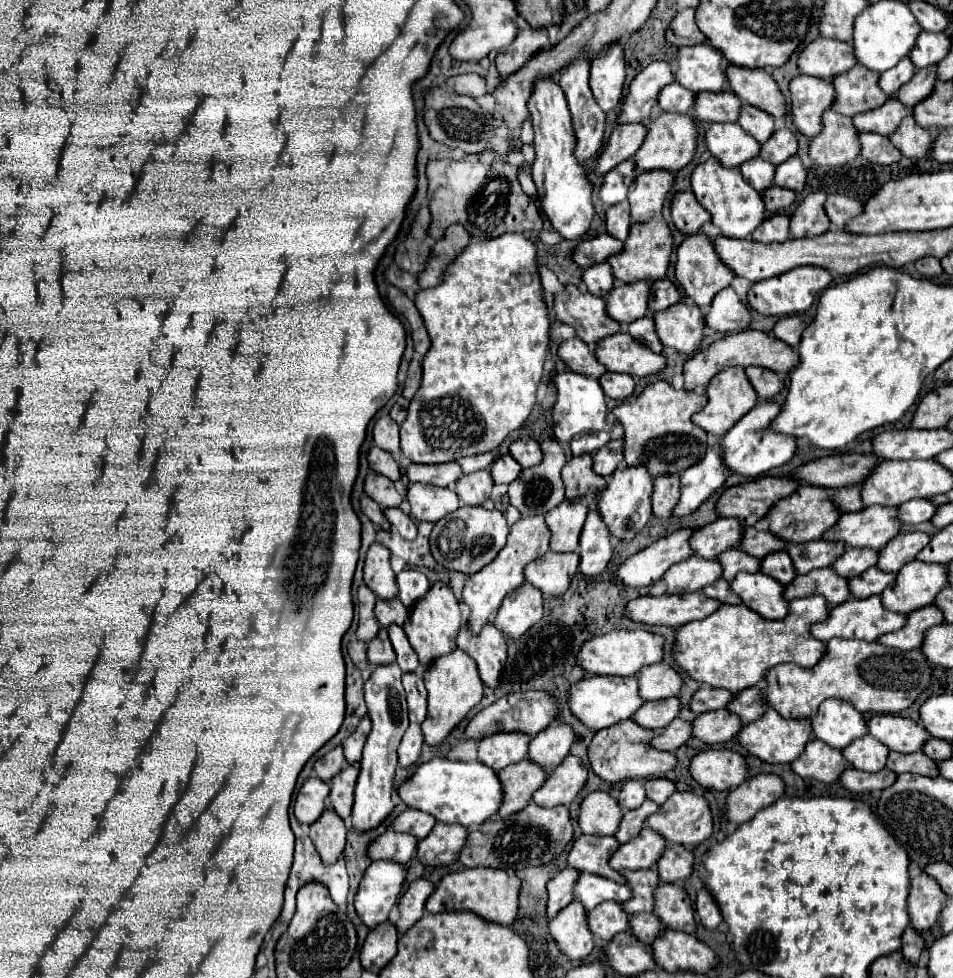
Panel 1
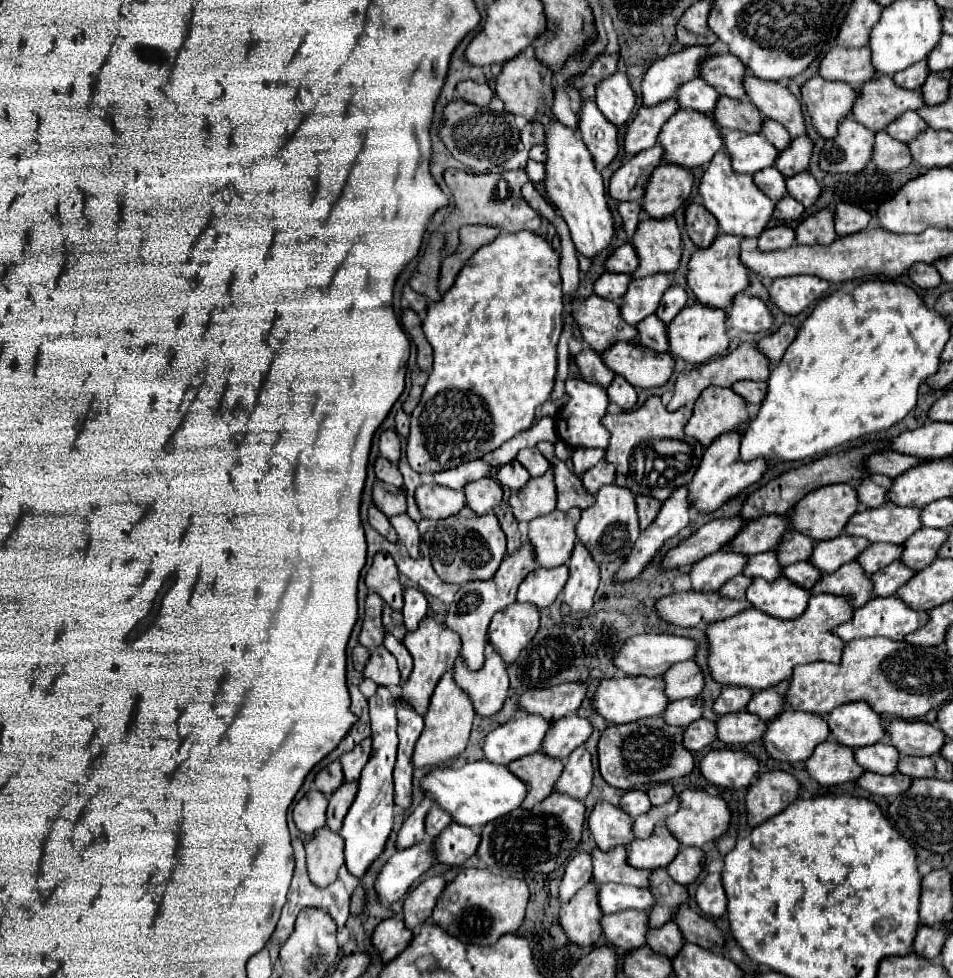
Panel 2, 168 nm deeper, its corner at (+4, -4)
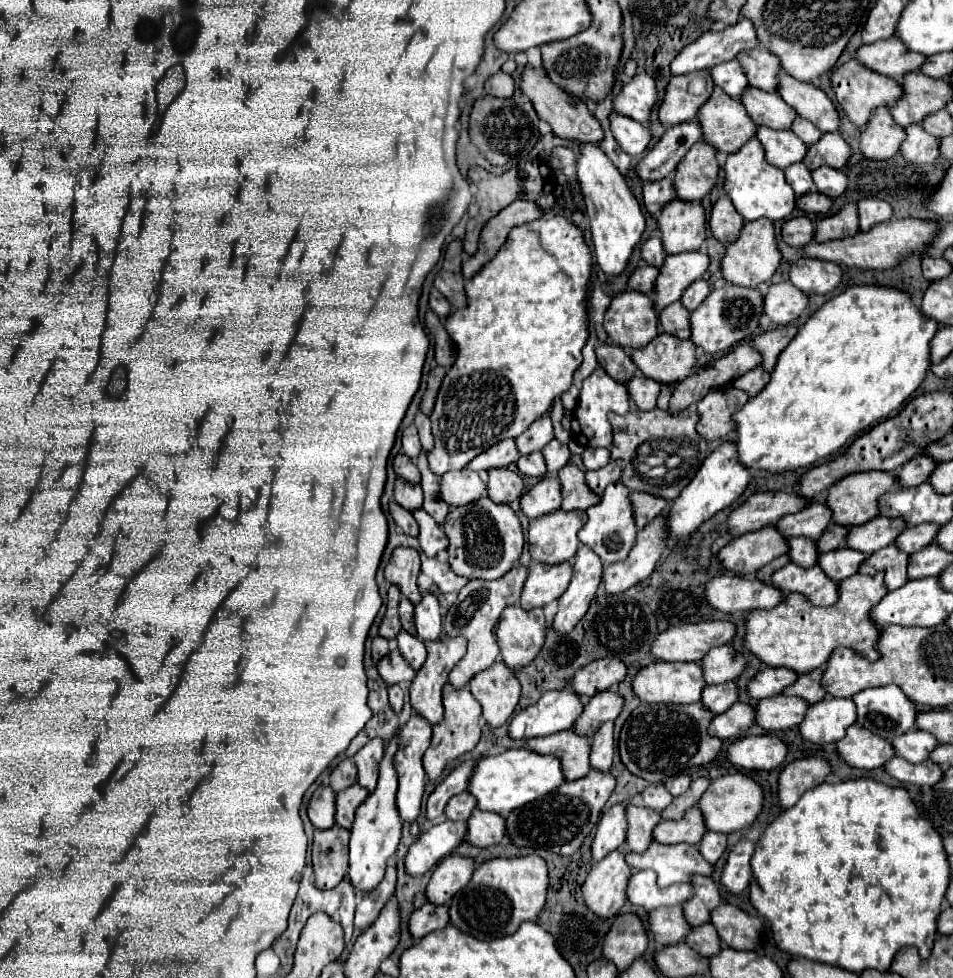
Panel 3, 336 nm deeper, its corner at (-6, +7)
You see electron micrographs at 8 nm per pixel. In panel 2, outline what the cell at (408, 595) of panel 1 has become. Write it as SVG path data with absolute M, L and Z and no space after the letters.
M407 587L403 591L403 599L405 599L405 605L403 605L403 621L405 621L405 627L409 631L415 631L419 621L429 613L429 607L427 607L427 599L423 595L423 591L415 589L415 587Z

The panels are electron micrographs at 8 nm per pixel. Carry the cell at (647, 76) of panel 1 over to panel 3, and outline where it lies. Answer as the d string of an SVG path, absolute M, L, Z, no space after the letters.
M743 18L725 30L709 30L685 46L671 62L671 72L677 76L695 70L711 70L721 62L733 60L739 52L753 48L757 48L757 34L751 20Z

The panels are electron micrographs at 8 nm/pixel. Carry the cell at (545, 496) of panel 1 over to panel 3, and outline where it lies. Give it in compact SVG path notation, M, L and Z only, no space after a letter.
M555 476L541 478L521 496L521 510L529 520L557 512L561 508L561 484Z

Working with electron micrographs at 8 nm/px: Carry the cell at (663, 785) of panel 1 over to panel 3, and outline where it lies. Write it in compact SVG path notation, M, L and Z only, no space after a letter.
M681 774L681 776L675 776L675 778L667 780L667 782L665 782L665 788L667 788L673 796L679 796L679 794L683 794L683 792L689 788L689 784L691 784L691 778L689 778L687 774Z

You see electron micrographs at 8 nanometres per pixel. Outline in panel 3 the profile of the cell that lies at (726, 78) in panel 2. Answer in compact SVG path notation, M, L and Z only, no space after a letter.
M759 46L749 52L741 52L737 56L743 70L747 72L749 84L755 88L761 88L765 92L777 92L779 88L779 72L783 68L779 66L779 56L773 52L767 52L767 48Z

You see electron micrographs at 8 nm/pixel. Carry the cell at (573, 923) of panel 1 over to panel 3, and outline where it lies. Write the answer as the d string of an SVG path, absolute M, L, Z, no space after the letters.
M615 850L593 864L581 888L587 906L603 918L615 916L627 900L627 880L633 868L627 864L625 854L625 850Z

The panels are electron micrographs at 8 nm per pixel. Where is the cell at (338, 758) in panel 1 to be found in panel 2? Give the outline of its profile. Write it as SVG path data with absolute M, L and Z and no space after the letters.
M333 761L329 763L325 769L321 769L317 775L315 775L315 785L321 793L325 793L327 797L343 783L343 771L341 771L341 763L339 761Z

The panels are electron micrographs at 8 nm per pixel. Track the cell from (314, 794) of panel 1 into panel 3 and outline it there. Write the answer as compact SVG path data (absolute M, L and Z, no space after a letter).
M319 786L309 800L307 814L315 828L319 830L331 828L335 824L335 818L333 818L335 816L335 792L329 786Z

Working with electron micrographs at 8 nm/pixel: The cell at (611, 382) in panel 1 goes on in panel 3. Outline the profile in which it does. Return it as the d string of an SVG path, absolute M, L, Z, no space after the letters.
M637 372L631 378L631 382L627 382L627 390L639 410L651 410L657 406L657 396L661 392L661 384L657 384L655 380L649 380L641 372Z

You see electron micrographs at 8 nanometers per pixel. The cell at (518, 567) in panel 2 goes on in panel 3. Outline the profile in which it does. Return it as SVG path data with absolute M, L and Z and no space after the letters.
M515 566L515 568L511 568L511 572L507 572L499 580L491 580L491 582L487 582L487 580L469 580L465 584L465 588L459 592L455 604L449 608L449 612L445 616L445 622L443 622L443 630L445 630L447 636L463 636L467 640L467 654L463 656L463 660L449 674L449 684L453 688L457 688L457 690L465 688L477 672L487 670L499 658L499 646L495 642L493 628L495 628L503 608L511 606L519 600L525 578L527 578L527 568Z

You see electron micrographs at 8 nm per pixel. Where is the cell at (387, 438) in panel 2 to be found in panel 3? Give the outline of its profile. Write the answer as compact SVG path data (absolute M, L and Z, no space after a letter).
M413 424L403 430L403 452L411 460L417 460L417 456L421 452L421 442L419 442L419 436L417 436L417 428Z

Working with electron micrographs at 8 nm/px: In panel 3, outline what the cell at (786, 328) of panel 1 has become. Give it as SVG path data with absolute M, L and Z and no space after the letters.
M779 326L779 328L769 330L769 332L765 332L765 334L761 334L761 336L757 336L757 338L753 340L755 350L757 350L757 352L761 354L761 358L763 358L761 366L763 366L767 372L771 372L771 370L775 368L779 354L781 354L783 348L795 338L795 334L797 334L797 328L795 328L795 326Z

